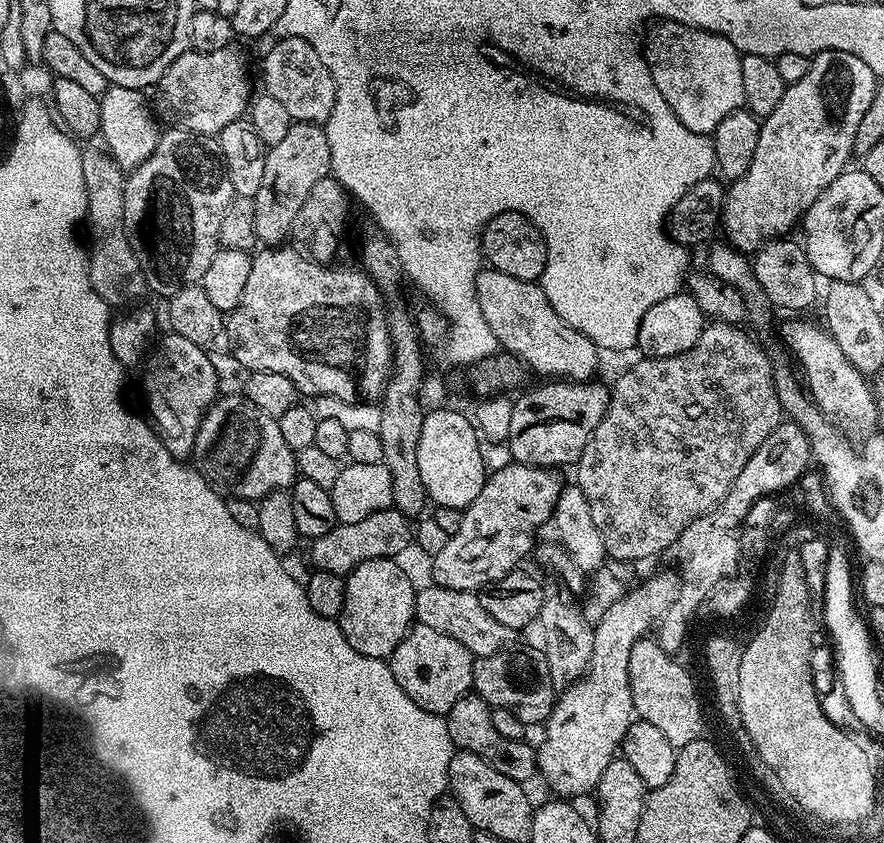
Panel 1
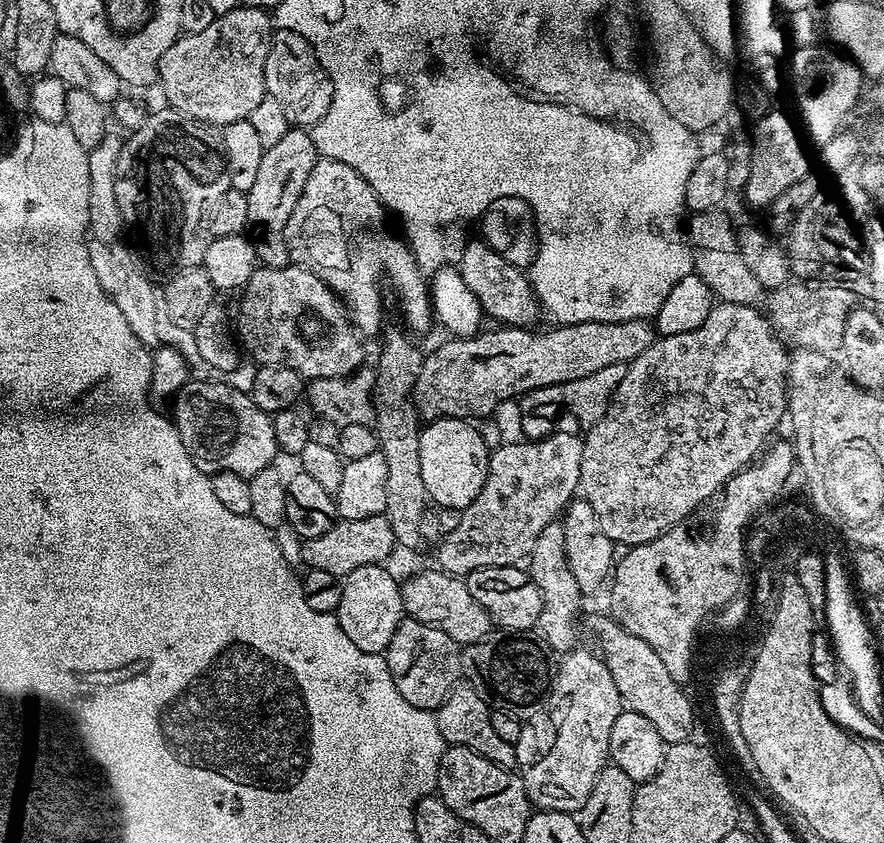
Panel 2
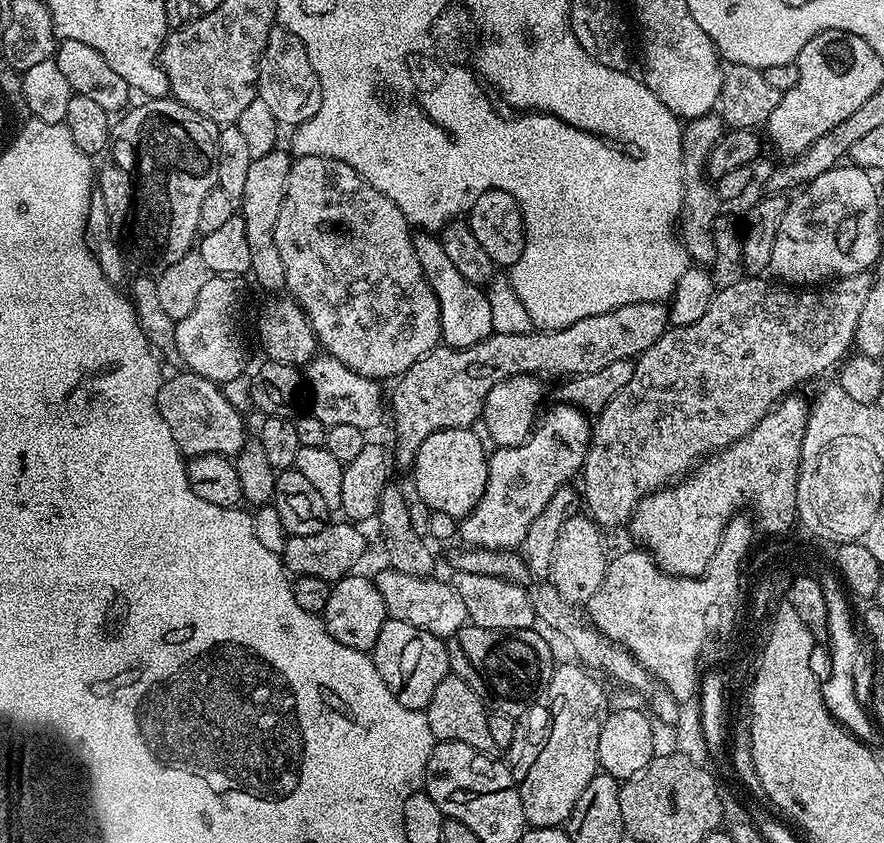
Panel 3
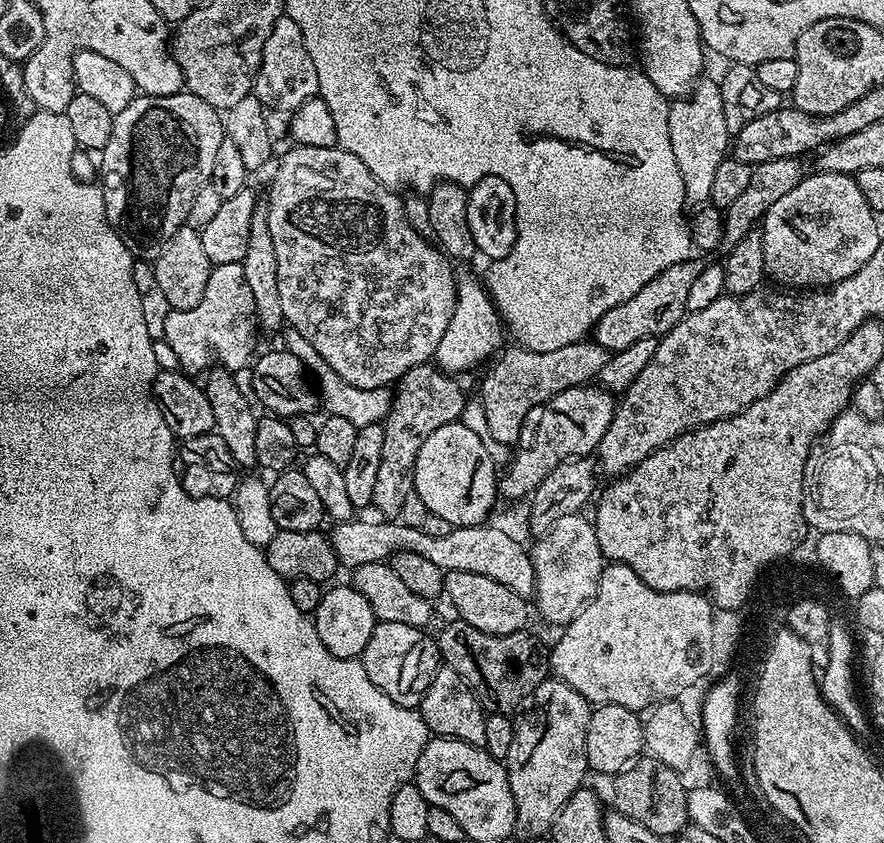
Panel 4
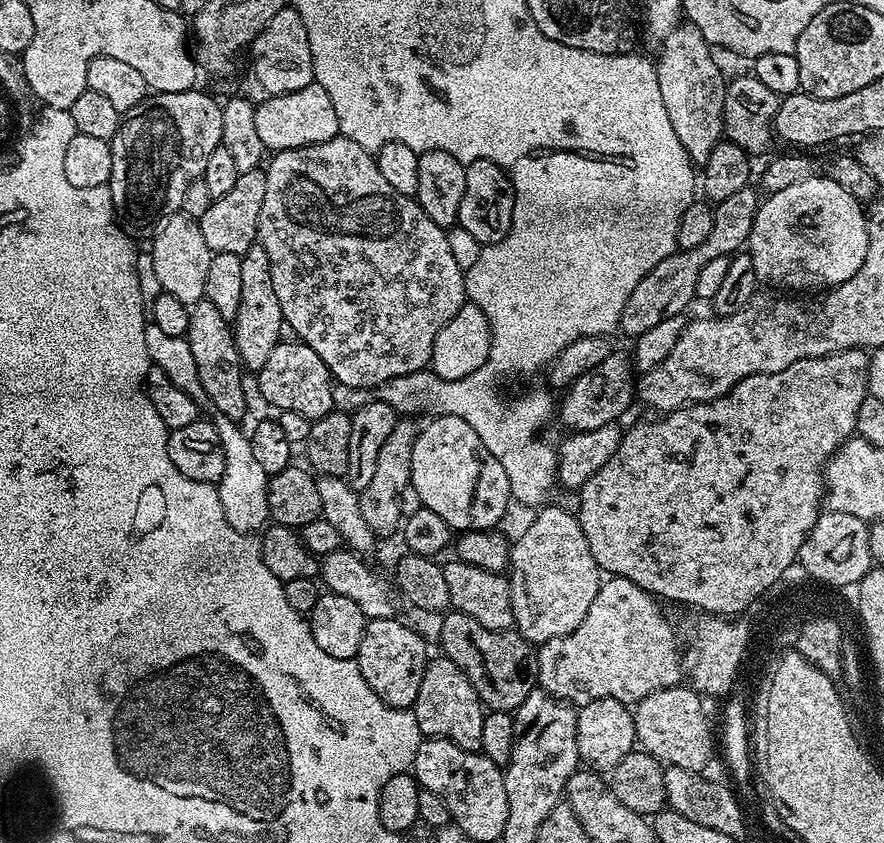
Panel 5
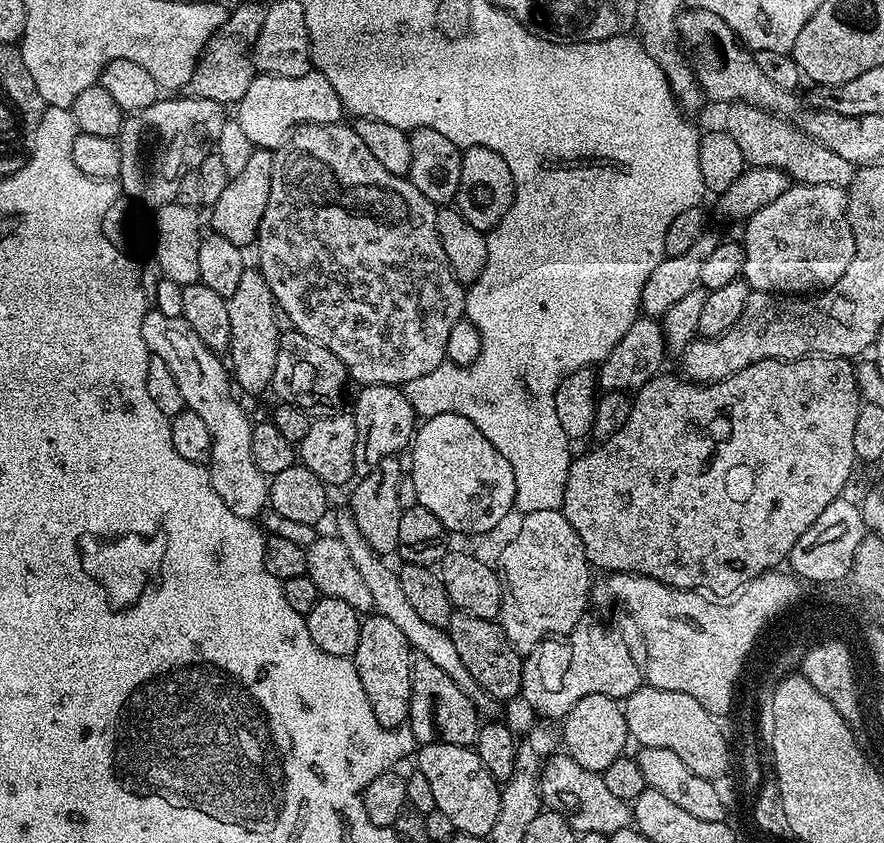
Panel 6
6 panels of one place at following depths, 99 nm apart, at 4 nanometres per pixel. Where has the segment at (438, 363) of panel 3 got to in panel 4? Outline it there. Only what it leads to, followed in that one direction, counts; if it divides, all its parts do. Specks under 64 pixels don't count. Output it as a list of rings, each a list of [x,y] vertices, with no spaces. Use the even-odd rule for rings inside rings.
[[[689,258],[677,259],[674,266],[666,266],[662,274],[650,278],[634,298],[626,298],[618,302],[602,318],[598,318],[594,329],[594,341],[606,351],[621,352],[626,346],[634,346],[634,342],[642,342],[642,338],[659,338],[664,336],[677,322],[688,312],[686,297],[690,295],[690,286],[694,278],[703,270],[705,261],[688,260]],[[429,362],[414,366],[395,385],[392,405],[382,422],[382,459],[378,465],[378,478],[374,482],[372,499],[372,508],[380,511],[381,517],[399,517],[406,497],[414,491],[414,470],[418,462],[418,450],[422,450],[422,442],[426,442],[426,438],[430,438],[434,430],[447,424],[455,424],[463,417],[466,395],[464,396],[464,388],[458,381],[460,380],[455,375],[448,375],[435,363]]]

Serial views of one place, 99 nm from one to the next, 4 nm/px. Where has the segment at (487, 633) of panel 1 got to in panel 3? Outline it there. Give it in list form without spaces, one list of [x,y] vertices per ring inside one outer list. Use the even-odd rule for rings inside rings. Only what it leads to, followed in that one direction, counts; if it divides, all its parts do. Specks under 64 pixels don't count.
[[[381,567],[380,573],[374,576],[378,586],[378,594],[382,594],[382,602],[386,602],[389,617],[402,622],[410,622],[410,626],[418,626],[430,634],[447,638],[455,634],[459,628],[469,623],[466,606],[462,598],[458,598],[455,587],[437,578],[414,578],[410,574],[402,574],[402,570]]]

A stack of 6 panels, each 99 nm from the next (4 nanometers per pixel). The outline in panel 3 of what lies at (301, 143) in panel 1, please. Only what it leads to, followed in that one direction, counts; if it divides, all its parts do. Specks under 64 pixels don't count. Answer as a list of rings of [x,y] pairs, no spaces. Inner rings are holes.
[[[283,147],[262,154],[262,158],[252,158],[246,177],[246,190],[238,198],[238,212],[244,218],[246,226],[246,246],[250,246],[250,276],[254,278],[268,294],[276,294],[284,288],[286,269],[278,255],[278,242],[274,242],[274,226],[278,226],[278,214],[282,211],[282,198],[286,198],[286,182],[292,169],[293,157]]]

